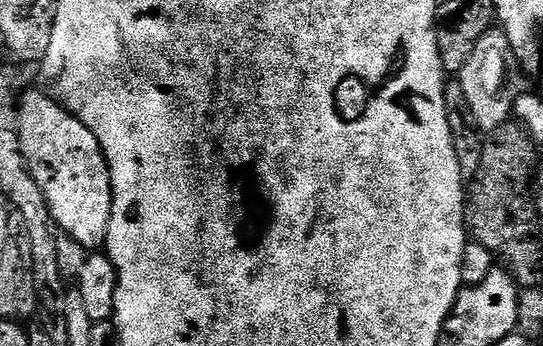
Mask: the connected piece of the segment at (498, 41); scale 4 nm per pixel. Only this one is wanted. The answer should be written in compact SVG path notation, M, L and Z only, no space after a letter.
M499 29L486 32L482 41L474 45L470 61L466 61L466 65L462 65L458 73L458 81L462 85L462 93L466 93L466 105L470 109L477 132L493 131L513 118L518 94L516 82L519 81L520 75L522 76L522 68L506 33Z

